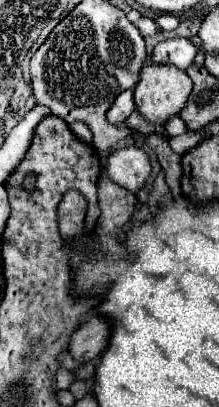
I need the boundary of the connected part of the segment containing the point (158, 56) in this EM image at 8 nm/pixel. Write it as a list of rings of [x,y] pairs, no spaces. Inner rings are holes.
[[[170,38],[170,40],[162,40],[154,48],[152,62],[154,64],[172,64],[180,70],[186,70],[194,62],[196,54],[198,54],[198,50],[194,48],[194,44],[190,40]]]

